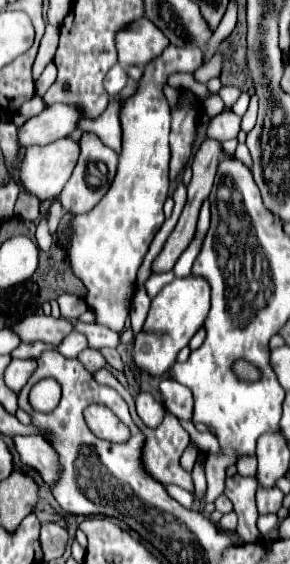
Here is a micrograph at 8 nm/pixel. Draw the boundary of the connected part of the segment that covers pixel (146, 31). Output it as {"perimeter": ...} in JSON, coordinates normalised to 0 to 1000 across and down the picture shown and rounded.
{"perimeter":[[[483,32],[455,39],[455,46],[434,46],[428,53],[414,53],[414,60],[400,60],[407,110],[421,121],[503,117],[503,110],[552,96],[579,78],[579,67],[552,53],[538,53],[524,39]]]}

